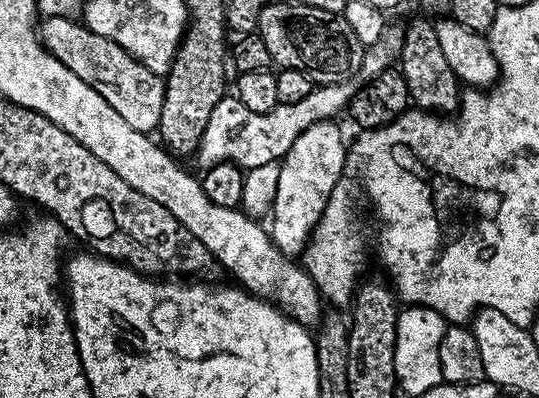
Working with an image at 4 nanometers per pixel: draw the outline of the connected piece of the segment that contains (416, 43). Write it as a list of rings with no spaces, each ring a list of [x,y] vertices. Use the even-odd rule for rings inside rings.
[[[430,19],[411,20],[402,29],[403,45],[397,57],[398,71],[403,73],[412,101],[420,109],[436,114],[451,114],[461,103],[461,81],[441,51],[437,30]]]

